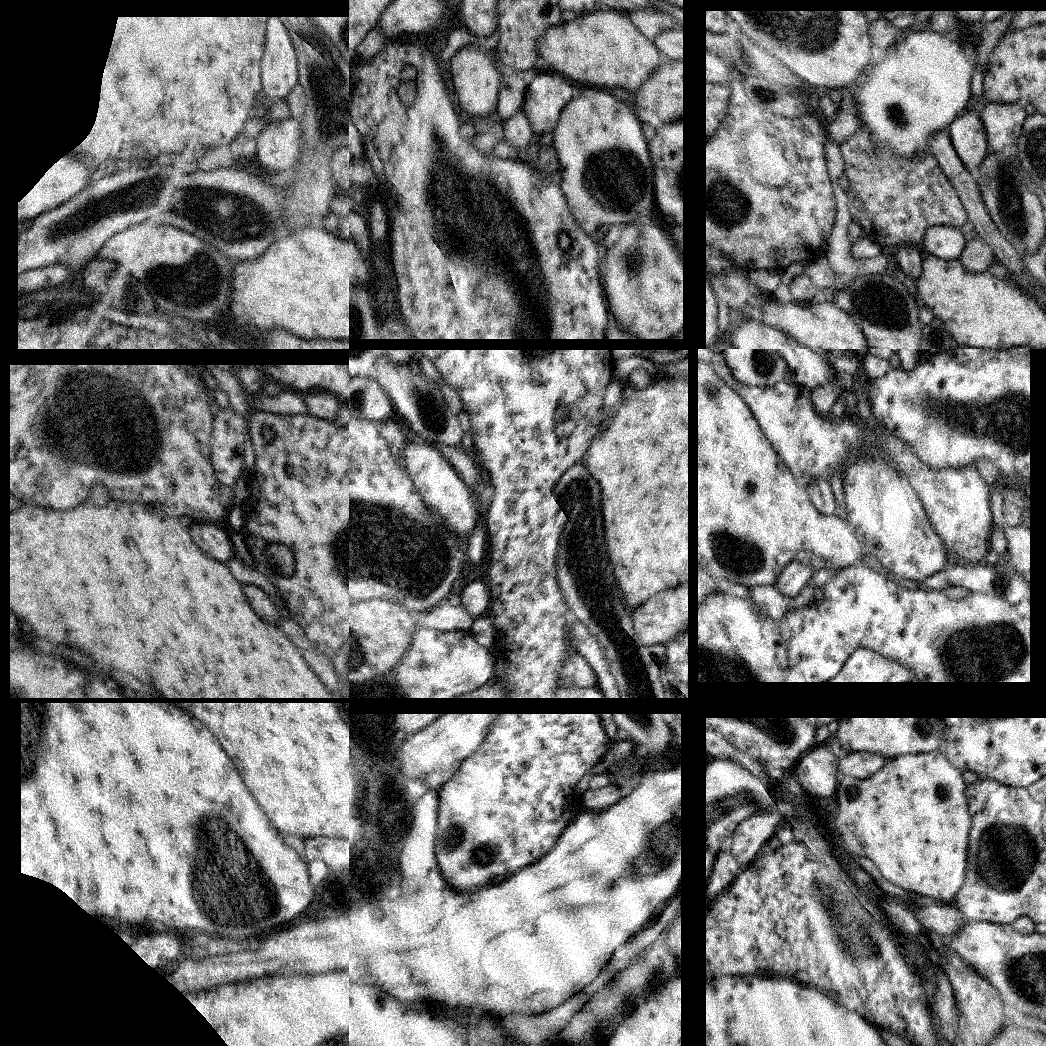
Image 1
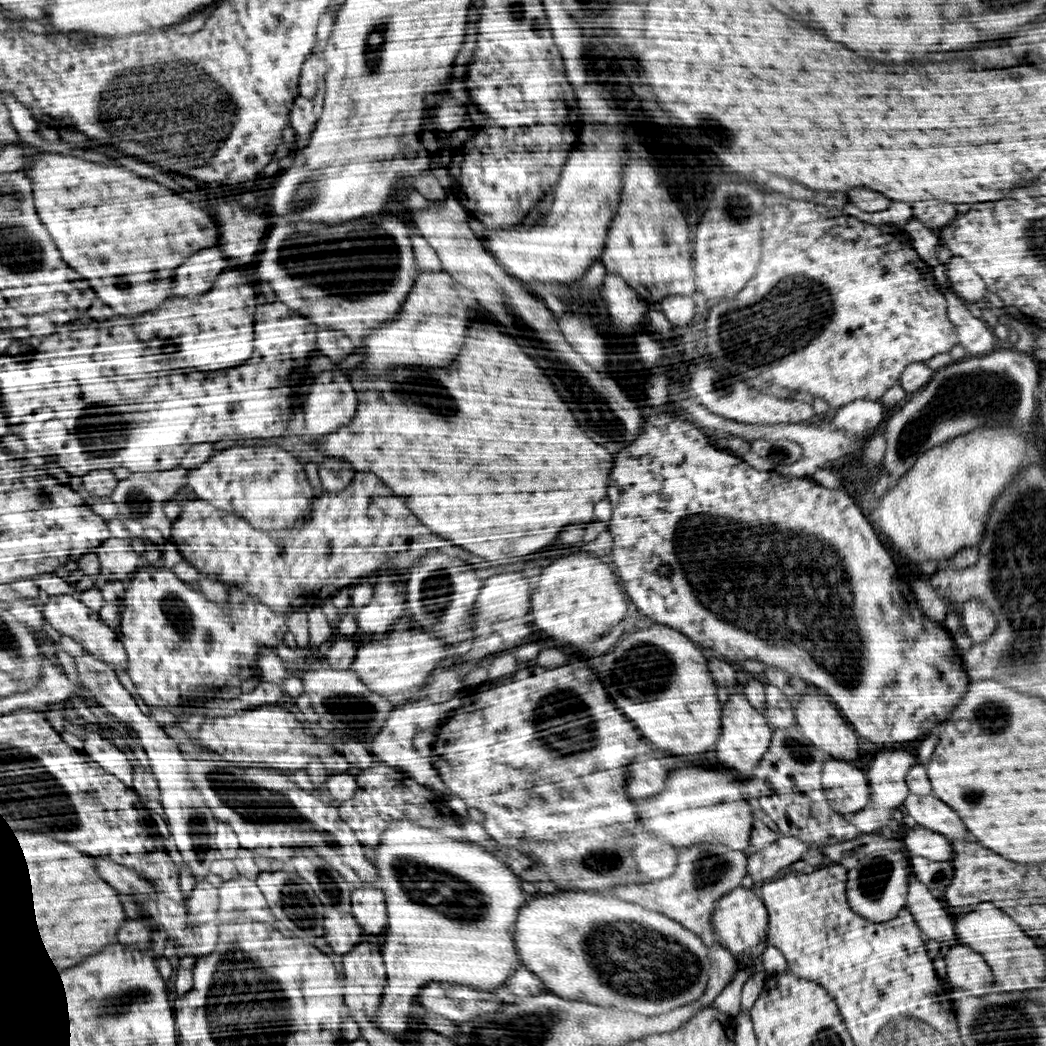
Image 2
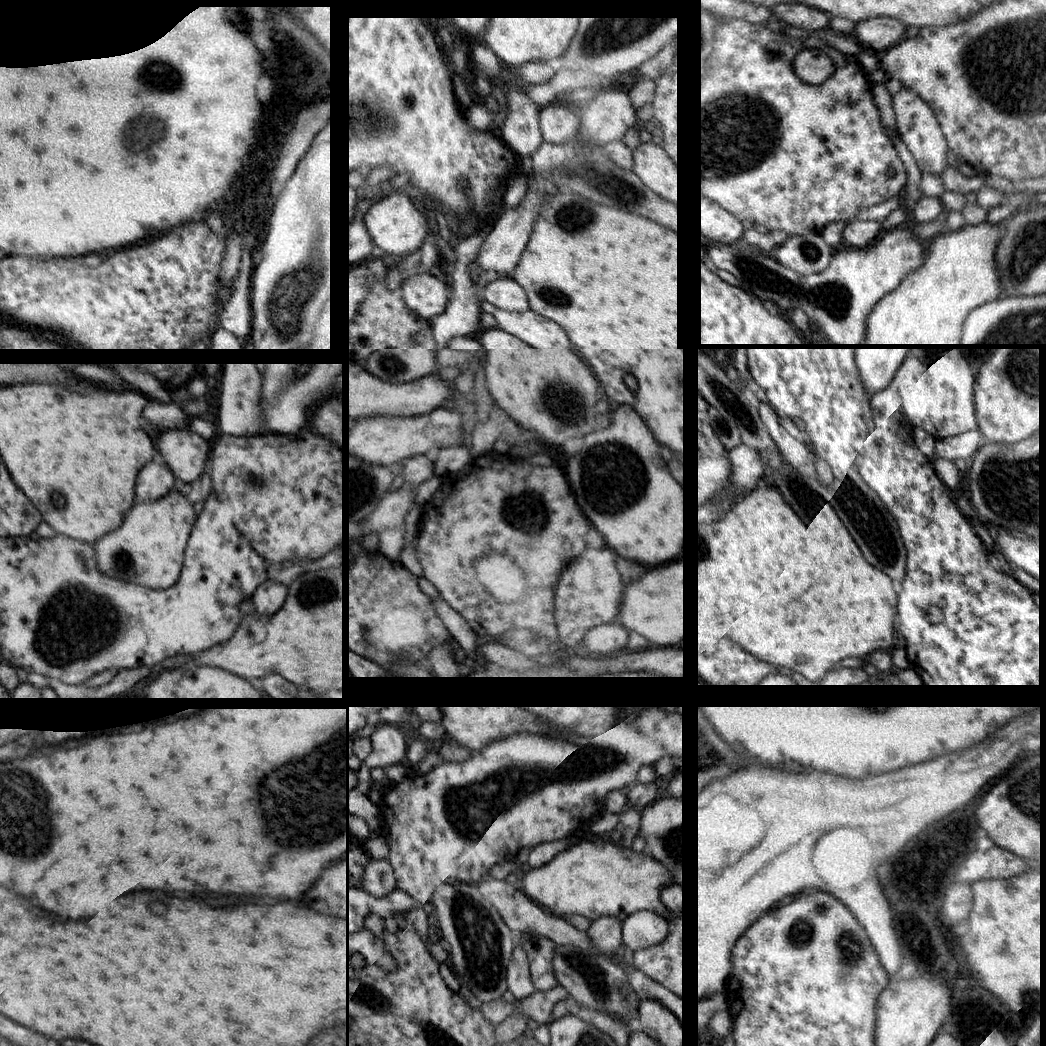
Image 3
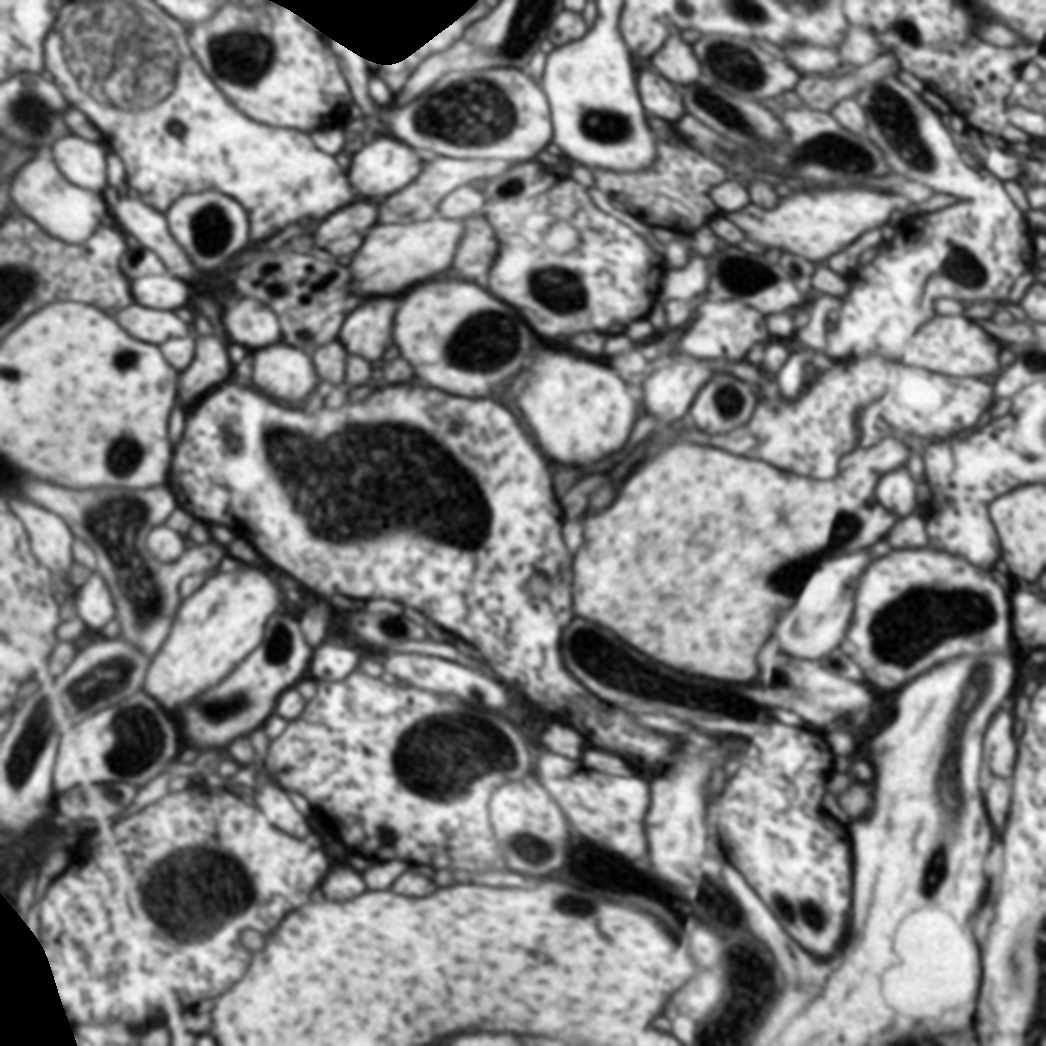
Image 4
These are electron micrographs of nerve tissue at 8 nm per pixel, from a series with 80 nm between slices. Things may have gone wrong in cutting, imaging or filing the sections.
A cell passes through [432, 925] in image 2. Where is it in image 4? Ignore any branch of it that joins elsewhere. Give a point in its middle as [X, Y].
[596, 120]

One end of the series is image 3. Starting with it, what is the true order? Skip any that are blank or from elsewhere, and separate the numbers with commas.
3, 1, 4, 2

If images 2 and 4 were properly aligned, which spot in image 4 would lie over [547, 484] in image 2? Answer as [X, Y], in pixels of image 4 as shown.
[635, 555]

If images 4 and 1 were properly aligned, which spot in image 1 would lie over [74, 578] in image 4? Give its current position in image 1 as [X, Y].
[271, 113]

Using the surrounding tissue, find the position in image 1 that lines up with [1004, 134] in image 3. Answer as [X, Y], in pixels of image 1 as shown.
[163, 385]

